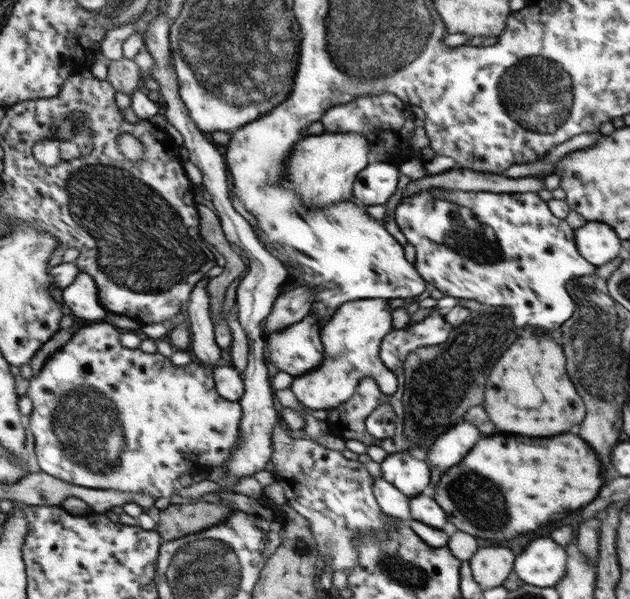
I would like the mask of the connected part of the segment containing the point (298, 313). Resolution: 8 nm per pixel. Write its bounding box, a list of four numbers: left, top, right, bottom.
[264,287,314,338]

